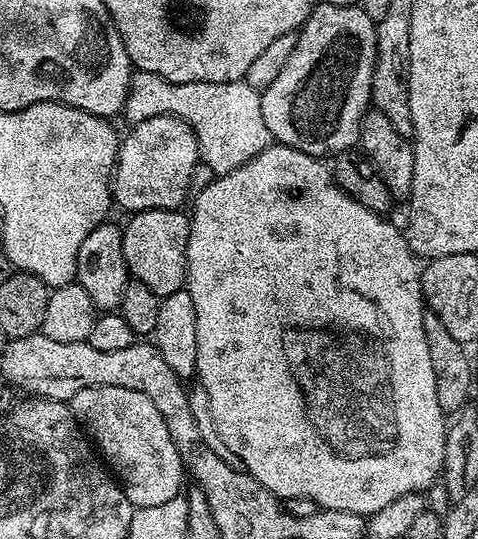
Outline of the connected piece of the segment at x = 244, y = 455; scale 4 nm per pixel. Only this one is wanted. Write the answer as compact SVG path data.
M273 143L242 167L216 175L204 190L195 194L196 206L190 209L186 288L190 299L194 299L198 319L196 373L198 384L204 389L207 416L210 421L212 417L221 443L266 491L288 503L306 499L315 501L320 509L371 515L394 503L394 499L402 499L402 495L424 493L435 481L437 484L444 467L446 414L438 407L438 391L434 391L434 366L430 364L424 330L421 262L409 247L407 236L401 230L399 233L387 216L362 207L362 203L341 191L332 178L331 168L324 163L311 153Z

